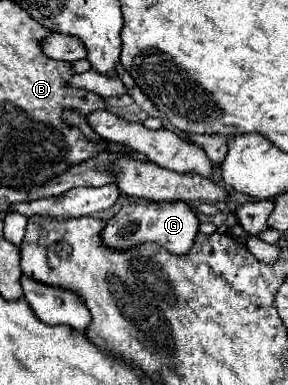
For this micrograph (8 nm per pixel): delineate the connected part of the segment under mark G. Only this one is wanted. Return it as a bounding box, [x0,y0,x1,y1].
[101,200,199,254]

